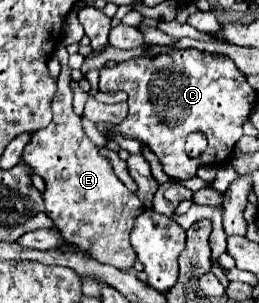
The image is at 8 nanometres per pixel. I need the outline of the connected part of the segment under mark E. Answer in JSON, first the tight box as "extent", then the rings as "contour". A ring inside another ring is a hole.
{"extent":[22,43,144,269],"contour":[[[60,43],[56,49],[56,57],[62,65],[62,73],[58,77],[58,91],[52,99],[52,113],[54,119],[48,127],[40,129],[38,133],[32,135],[30,145],[26,145],[22,159],[34,169],[36,175],[40,175],[46,181],[46,191],[44,191],[44,205],[46,205],[46,213],[48,217],[54,221],[54,225],[58,227],[58,231],[62,233],[64,241],[88,251],[96,261],[112,265],[116,269],[132,269],[132,265],[136,263],[136,253],[130,245],[130,233],[134,229],[134,221],[136,217],[144,211],[142,203],[138,201],[138,197],[134,193],[130,193],[130,189],[126,189],[126,185],[122,181],[118,181],[118,177],[114,177],[114,169],[110,169],[110,161],[106,161],[100,153],[98,147],[86,137],[86,133],[82,131],[82,123],[80,117],[72,111],[72,69],[68,65],[68,51],[66,51],[66,43]]]}

